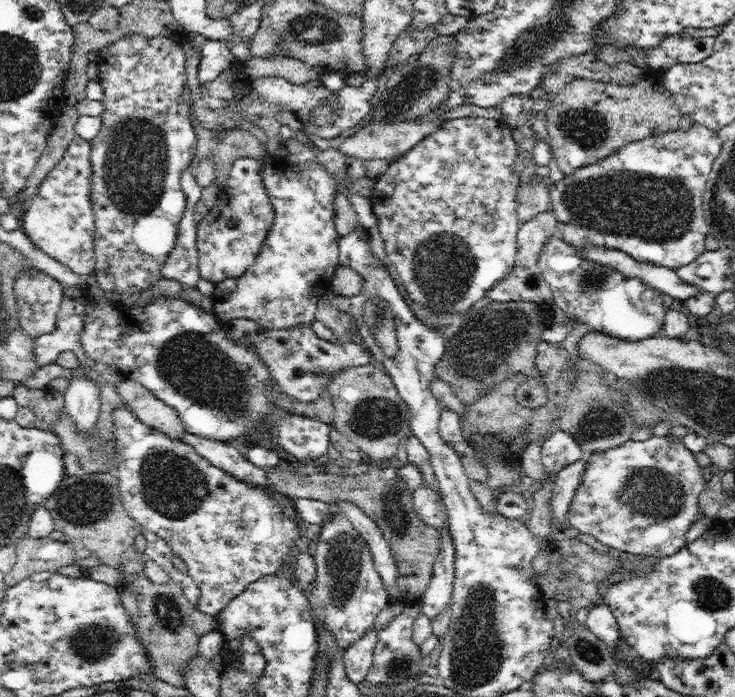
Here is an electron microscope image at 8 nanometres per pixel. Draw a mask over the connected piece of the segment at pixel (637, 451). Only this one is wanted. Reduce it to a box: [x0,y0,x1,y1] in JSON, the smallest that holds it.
[567,434,706,558]

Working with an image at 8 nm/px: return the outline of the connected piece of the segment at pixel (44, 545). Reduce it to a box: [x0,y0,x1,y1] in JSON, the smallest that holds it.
[5,536,75,586]

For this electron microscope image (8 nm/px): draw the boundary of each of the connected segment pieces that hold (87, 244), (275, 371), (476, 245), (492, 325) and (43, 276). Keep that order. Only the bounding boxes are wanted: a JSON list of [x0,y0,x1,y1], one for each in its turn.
[[22,135,96,277],[217,318,375,402],[369,117,520,313],[435,301,548,405],[14,272,63,338]]

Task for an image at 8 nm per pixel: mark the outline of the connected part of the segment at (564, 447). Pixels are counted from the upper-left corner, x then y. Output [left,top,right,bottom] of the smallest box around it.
[541,427,582,474]

